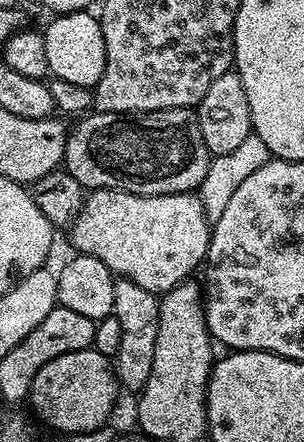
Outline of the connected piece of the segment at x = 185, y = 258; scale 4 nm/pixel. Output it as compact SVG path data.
M94 189L85 196L84 206L72 222L70 232L70 245L77 254L106 263L106 267L117 278L138 283L138 287L146 287L146 291L157 295L166 294L175 285L189 280L193 276L192 272L205 264L208 241L212 238L204 204L195 192L143 197L121 189Z

